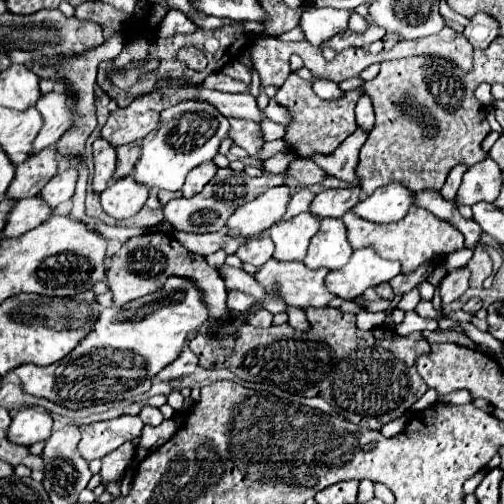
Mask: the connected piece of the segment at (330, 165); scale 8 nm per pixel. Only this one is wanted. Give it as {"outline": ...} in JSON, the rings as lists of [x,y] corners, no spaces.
{"outline":[[[356,126],[356,130],[342,142],[332,154],[312,154],[312,162],[316,162],[324,172],[348,180],[352,184],[358,184],[358,178],[354,174],[356,162],[358,162],[358,150],[366,142],[366,130]]]}

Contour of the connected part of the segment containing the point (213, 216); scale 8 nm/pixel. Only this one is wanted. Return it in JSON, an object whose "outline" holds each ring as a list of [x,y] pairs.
{"outline":[[[218,170],[218,174],[204,186],[204,190],[192,198],[176,198],[170,200],[162,210],[164,210],[164,218],[174,226],[174,230],[182,230],[182,232],[218,232],[224,228],[228,216],[234,214],[234,210],[238,206],[244,206],[246,202],[254,200],[256,196],[260,196],[262,192],[266,192],[270,186],[278,186],[284,184],[284,180],[280,176],[262,176],[262,178],[252,178],[248,174],[238,174],[232,170]]]}

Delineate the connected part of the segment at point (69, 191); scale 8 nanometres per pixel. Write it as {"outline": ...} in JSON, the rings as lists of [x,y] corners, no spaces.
{"outline":[[[68,168],[60,174],[56,174],[40,192],[40,196],[52,206],[56,208],[58,204],[66,202],[72,198],[74,194],[74,186],[76,186],[76,178],[78,178],[78,172],[76,168]]]}

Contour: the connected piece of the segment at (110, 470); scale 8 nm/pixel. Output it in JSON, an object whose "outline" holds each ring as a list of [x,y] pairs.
{"outline":[[[126,442],[124,446],[106,454],[102,458],[102,470],[100,470],[102,486],[108,486],[110,482],[122,480],[126,470],[132,466],[134,458],[136,458],[136,444],[134,442]]]}

